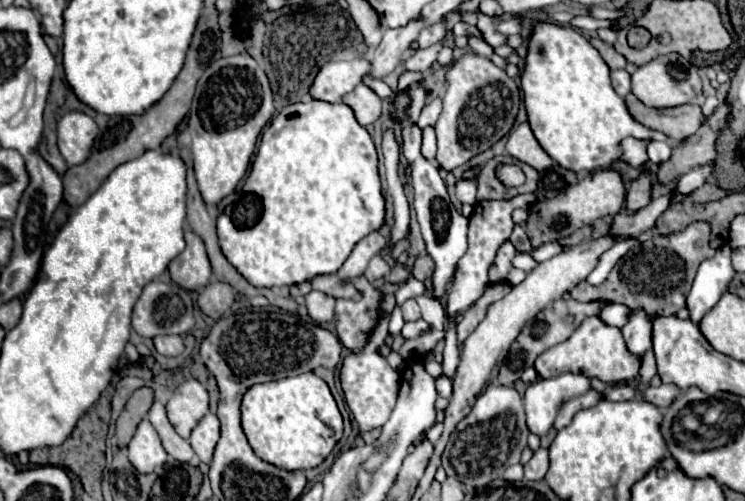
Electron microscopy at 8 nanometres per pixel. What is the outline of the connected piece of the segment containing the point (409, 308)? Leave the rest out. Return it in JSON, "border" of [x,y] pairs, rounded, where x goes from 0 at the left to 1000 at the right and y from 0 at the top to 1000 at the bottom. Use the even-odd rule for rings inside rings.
{"border":[[[548,597],[542,609],[540,609],[540,629],[542,629],[542,641],[558,641],[564,637],[564,613],[556,597]]]}

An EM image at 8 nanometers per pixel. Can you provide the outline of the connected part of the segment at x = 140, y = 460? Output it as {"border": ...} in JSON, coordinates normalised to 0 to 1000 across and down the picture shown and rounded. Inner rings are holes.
{"border":[[[199,836],[188,840],[183,868],[172,884],[172,916],[185,944],[204,944],[209,932],[223,924],[226,908]]]}

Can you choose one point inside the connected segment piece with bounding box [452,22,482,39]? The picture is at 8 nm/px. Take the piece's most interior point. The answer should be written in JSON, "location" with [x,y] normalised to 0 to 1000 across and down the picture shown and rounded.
{"location":[619,56]}

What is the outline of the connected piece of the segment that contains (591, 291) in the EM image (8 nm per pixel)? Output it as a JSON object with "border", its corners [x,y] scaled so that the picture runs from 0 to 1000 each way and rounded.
{"border":[[[934,441],[905,469],[864,481],[859,489],[859,509],[838,509],[824,529],[824,537],[808,569],[795,573],[787,561],[781,561],[765,581],[765,589],[776,601],[835,601],[848,617],[864,617],[870,629],[905,629],[921,609],[918,577],[923,589],[937,529],[945,517],[953,517],[956,509],[958,497],[953,493],[953,449],[948,449],[945,441]]]}

